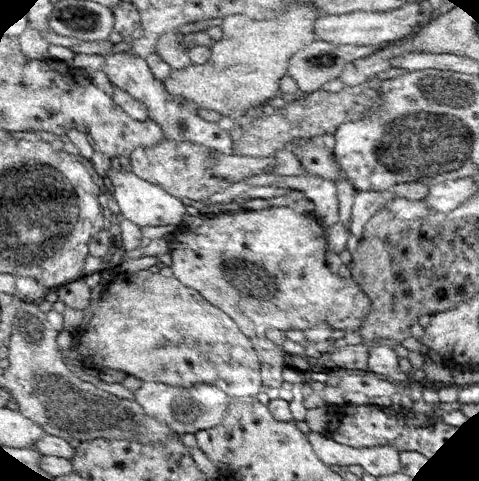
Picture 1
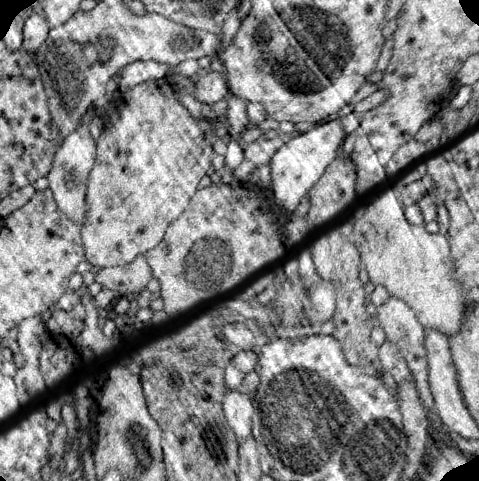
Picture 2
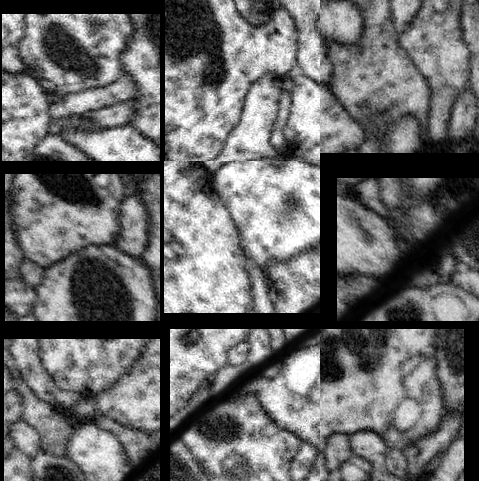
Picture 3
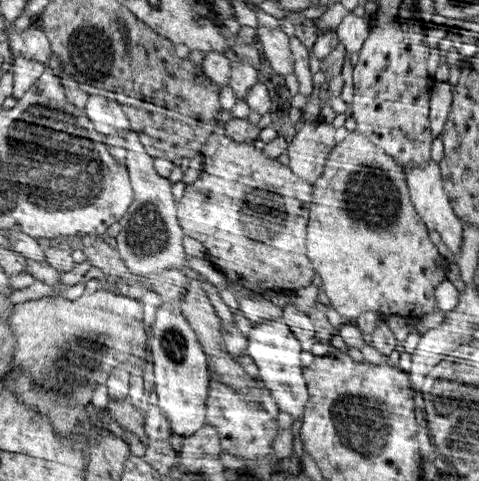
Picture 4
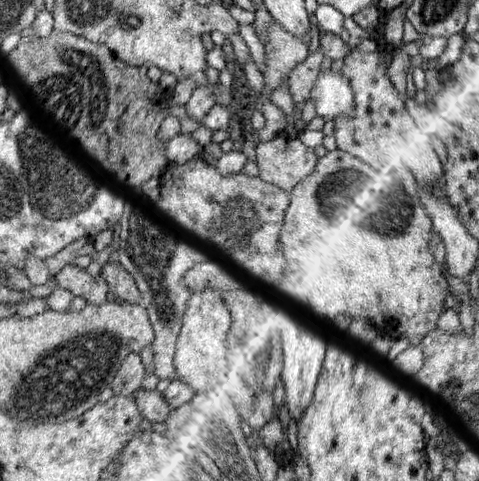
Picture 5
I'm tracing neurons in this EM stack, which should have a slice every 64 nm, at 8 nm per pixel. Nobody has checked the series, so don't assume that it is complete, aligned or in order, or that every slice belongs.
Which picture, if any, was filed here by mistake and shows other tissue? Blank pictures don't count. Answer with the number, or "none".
3

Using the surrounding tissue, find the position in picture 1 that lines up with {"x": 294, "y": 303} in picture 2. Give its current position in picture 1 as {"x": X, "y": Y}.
{"x": 308, "y": 175}

